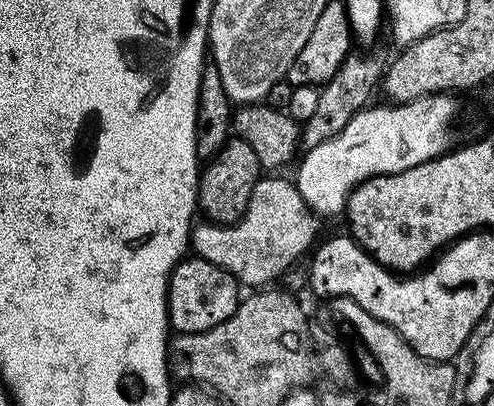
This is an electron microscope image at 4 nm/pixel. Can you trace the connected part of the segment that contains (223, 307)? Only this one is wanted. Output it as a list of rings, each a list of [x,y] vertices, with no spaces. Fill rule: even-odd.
[[[196,255],[186,256],[178,261],[169,277],[169,323],[174,334],[202,333],[211,331],[211,327],[219,327],[231,315],[235,315],[239,300],[239,282],[223,267],[209,263],[207,259]]]

